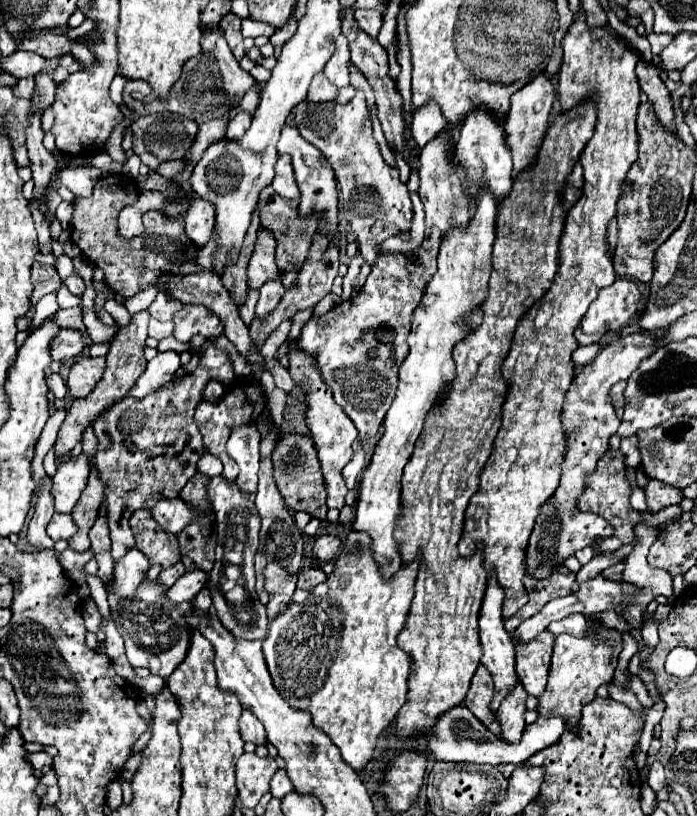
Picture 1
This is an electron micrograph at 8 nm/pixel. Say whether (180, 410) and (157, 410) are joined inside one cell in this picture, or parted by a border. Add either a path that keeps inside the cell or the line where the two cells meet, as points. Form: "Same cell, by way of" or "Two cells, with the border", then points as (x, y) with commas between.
Same cell, by way of (168, 411)

